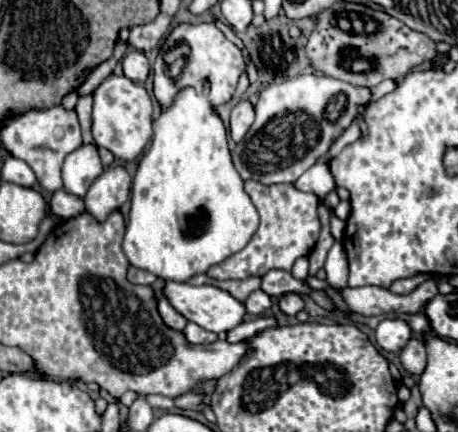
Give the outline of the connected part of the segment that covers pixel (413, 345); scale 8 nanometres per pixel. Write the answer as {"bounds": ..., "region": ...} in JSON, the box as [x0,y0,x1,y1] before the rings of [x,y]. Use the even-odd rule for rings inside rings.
{"bounds":[401,339,427,375],"region":[[[411,339],[405,349],[401,351],[401,363],[411,375],[421,375],[427,365],[427,351],[425,345],[417,339]]]}

